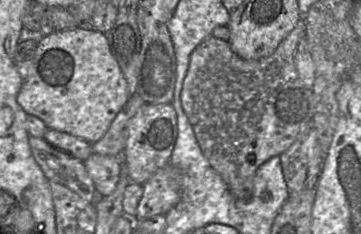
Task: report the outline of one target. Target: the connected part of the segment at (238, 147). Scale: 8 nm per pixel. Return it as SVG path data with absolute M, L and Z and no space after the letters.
M300 17L294 29L274 53L266 58L244 60L234 53L229 42L212 36L204 40L190 55L181 91L182 108L202 153L238 199L250 198L257 169L272 157L285 152L295 142L304 126L312 122L315 112L313 90L303 84L295 67L297 46L305 35L305 18Z

